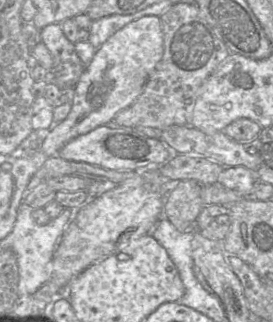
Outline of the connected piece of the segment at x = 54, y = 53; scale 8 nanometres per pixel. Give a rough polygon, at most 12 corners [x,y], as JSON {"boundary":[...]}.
{"boundary":[[58,23],[40,30],[53,59],[44,81],[74,88],[86,68]]}

